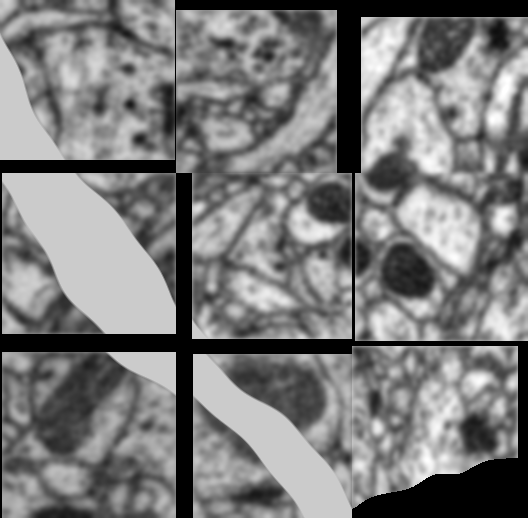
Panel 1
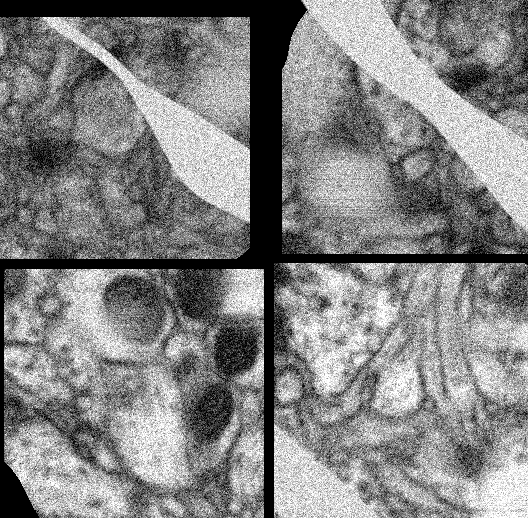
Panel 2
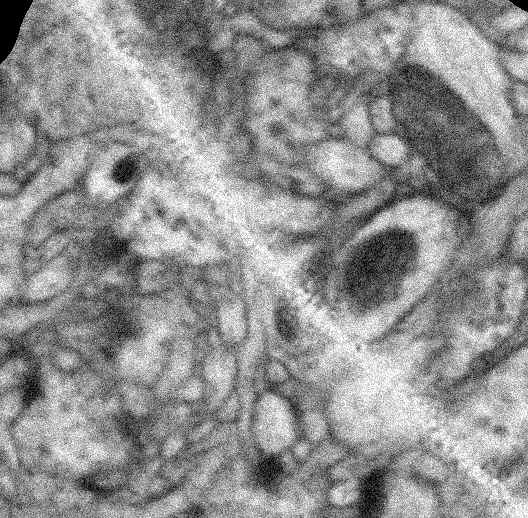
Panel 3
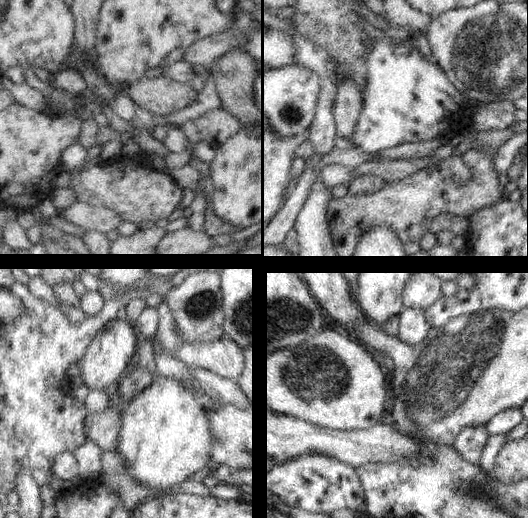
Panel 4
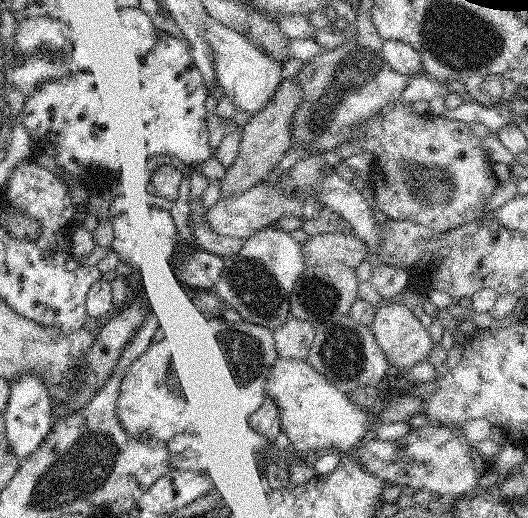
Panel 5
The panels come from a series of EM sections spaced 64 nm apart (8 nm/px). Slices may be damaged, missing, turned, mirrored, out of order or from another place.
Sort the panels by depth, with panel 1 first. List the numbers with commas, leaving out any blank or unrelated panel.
1, 5, 2, 4, 3

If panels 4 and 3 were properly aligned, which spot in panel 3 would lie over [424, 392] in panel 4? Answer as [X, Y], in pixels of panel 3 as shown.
[457, 157]

